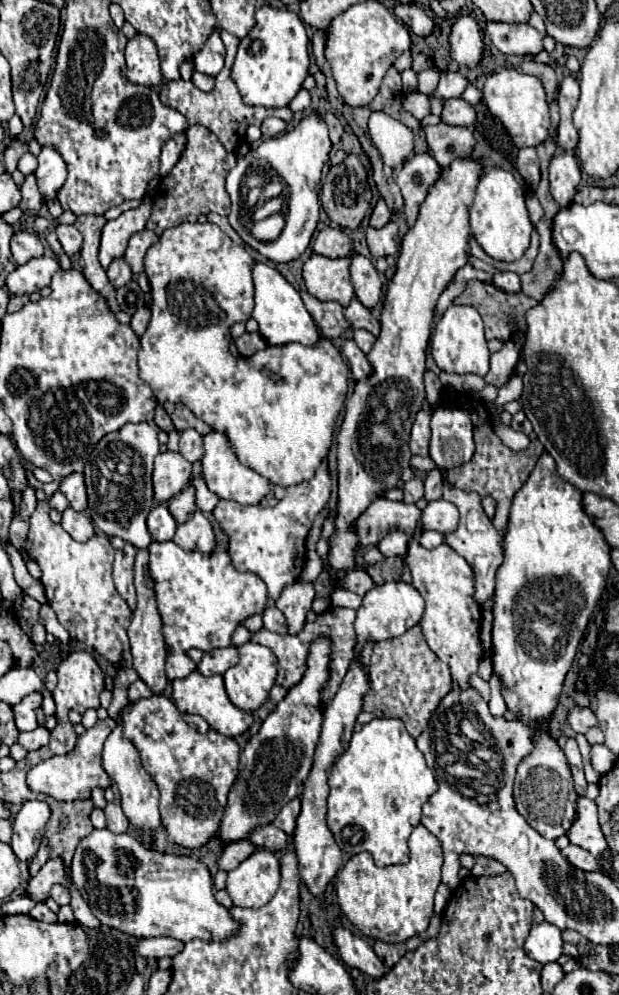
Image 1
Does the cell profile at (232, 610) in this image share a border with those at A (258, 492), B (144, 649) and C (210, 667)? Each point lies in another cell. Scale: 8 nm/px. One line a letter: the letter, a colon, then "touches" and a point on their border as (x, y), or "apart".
A: apart
B: touches (158, 612)
C: touches (218, 648)

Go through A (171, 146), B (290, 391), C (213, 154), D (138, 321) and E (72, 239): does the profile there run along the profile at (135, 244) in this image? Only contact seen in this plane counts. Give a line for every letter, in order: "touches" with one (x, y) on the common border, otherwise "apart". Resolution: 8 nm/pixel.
A: apart
B: touches (146, 253)
C: touches (152, 231)
D: apart
E: apart

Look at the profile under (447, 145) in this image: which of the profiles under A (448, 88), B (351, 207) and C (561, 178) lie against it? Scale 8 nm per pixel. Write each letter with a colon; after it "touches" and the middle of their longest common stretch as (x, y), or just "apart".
A: apart
B: apart
C: apart

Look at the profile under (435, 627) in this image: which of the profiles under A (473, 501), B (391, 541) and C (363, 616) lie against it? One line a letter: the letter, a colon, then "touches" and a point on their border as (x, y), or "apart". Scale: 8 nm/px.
A: touches (470, 568)
B: touches (407, 546)
C: touches (423, 601)

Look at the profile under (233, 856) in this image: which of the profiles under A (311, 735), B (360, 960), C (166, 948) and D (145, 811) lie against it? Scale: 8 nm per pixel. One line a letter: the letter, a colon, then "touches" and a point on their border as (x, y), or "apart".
A: touches (235, 840)
B: apart
C: apart
D: apart

